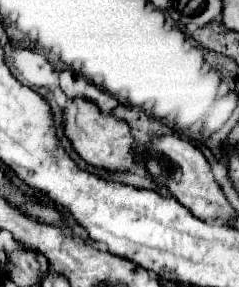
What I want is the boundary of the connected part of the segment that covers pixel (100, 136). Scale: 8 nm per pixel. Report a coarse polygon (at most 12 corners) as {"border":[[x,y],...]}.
{"border":[[69,98],[63,134],[91,166],[129,170],[127,122]]}

